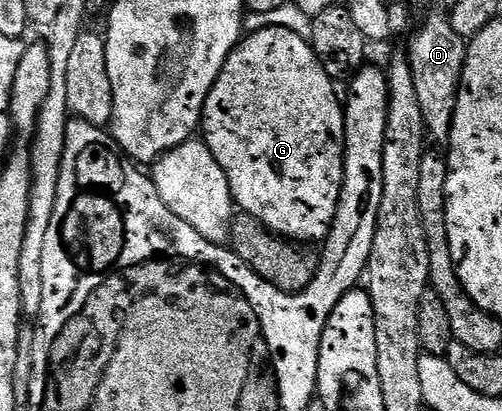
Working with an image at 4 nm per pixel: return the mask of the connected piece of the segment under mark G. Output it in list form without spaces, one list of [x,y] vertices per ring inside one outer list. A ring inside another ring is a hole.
[[[267,26],[256,34],[248,33],[246,37],[236,46],[234,52],[227,57],[227,63],[219,78],[213,84],[209,96],[203,105],[203,117],[201,119],[201,138],[207,143],[209,152],[221,164],[225,176],[229,180],[231,197],[234,205],[240,211],[249,216],[255,217],[271,233],[282,238],[290,239],[292,242],[302,244],[319,244],[331,231],[331,225],[337,212],[337,204],[343,187],[343,119],[345,117],[344,107],[341,105],[341,98],[335,95],[335,86],[327,75],[327,70],[322,66],[320,55],[315,53],[310,41],[303,38],[295,30],[287,26]]]

